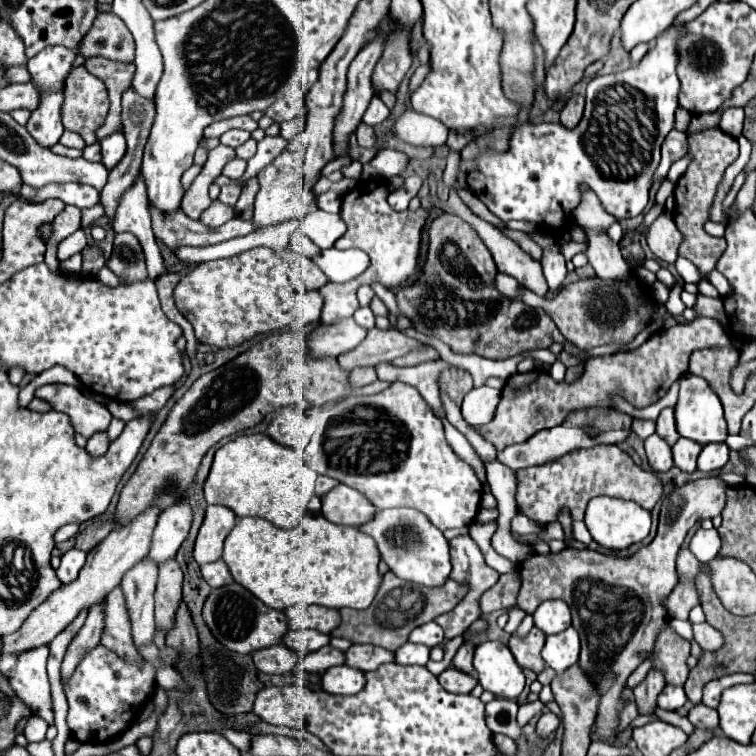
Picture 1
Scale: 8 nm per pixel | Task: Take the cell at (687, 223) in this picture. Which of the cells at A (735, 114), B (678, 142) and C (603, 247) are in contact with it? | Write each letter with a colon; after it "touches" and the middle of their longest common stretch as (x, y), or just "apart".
A: touches (726, 133)
B: touches (688, 143)
C: apart

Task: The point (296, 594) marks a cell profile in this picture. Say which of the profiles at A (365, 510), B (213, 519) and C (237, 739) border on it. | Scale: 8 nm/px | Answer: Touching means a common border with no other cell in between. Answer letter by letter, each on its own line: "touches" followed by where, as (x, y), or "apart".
A: touches (337, 523)
B: touches (227, 535)
C: apart

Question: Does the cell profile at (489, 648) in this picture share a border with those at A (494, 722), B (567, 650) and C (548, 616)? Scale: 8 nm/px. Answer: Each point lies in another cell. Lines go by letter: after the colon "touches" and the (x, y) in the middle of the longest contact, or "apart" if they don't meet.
A: touches (505, 697)
B: apart
C: apart

